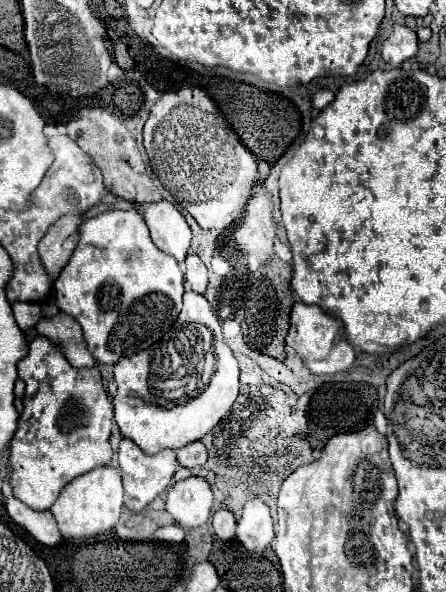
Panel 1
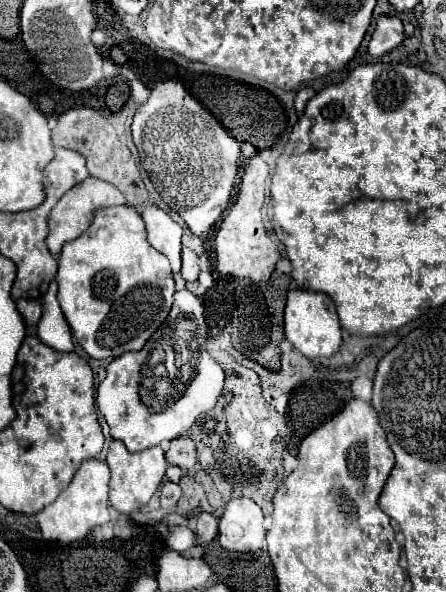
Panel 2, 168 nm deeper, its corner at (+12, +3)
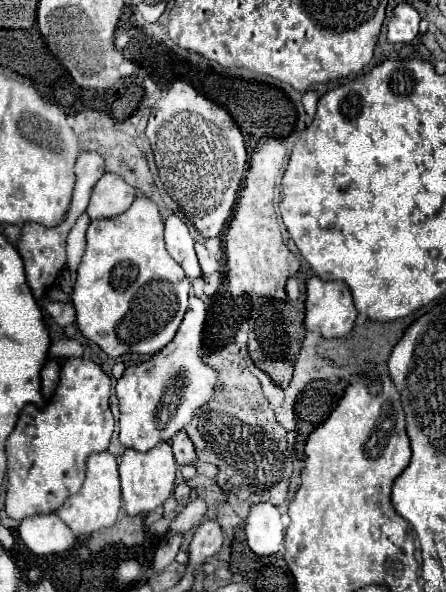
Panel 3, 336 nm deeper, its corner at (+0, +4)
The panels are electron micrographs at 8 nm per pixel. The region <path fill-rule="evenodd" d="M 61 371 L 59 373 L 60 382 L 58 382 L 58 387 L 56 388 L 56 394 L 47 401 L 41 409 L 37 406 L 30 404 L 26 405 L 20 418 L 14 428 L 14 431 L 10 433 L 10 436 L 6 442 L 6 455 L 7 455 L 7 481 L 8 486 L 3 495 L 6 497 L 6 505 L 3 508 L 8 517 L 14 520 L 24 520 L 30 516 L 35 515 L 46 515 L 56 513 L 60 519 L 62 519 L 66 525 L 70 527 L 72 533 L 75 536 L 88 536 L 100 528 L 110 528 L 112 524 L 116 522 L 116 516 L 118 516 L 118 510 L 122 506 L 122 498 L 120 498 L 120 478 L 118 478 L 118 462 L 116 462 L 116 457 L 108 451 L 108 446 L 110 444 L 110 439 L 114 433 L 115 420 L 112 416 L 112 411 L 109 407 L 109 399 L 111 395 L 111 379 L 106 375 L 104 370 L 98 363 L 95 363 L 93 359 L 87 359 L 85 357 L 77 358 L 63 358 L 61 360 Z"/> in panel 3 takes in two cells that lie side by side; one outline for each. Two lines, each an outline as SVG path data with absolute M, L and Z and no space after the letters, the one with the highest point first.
M85 357L77 358L63 358L61 360L61 371L59 373L60 382L58 382L58 387L56 388L56 394L47 401L47 404L44 405L41 409L38 409L37 406L30 404L26 405L20 418L14 428L14 431L10 433L10 436L6 442L6 455L7 455L7 481L8 486L3 495L3 498L6 497L6 505L3 505L3 508L8 517L13 518L14 520L24 520L30 516L35 515L46 515L56 513L56 510L62 506L62 503L65 502L68 497L76 495L76 492L82 487L84 483L84 477L86 473L86 460L88 459L89 454L108 451L108 446L110 444L110 439L114 433L115 429L115 420L112 416L112 411L109 407L109 399L111 395L111 379L106 375L104 370L98 363L95 363L93 359L87 359Z
M109 451L89 454L82 487L76 492L76 495L68 497L56 510L56 515L70 527L75 536L88 536L100 528L110 528L116 522L118 510L122 506L116 460L116 457Z

